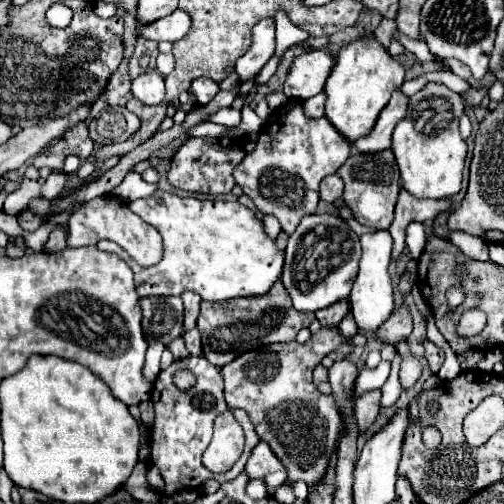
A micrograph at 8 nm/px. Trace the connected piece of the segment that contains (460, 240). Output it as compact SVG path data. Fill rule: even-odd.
M450 232L448 241L457 246L462 253L478 261L489 260L488 242L478 240L478 236L466 236L466 232Z

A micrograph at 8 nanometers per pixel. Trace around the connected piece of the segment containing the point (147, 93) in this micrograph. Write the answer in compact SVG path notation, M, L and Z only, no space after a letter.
M148 72L132 80L132 94L146 106L158 106L164 102L164 76Z

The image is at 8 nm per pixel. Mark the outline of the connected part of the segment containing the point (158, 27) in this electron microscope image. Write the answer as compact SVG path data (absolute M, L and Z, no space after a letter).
M176 10L154 24L136 24L136 28L142 28L142 36L148 40L176 42L190 30L190 16L184 10Z

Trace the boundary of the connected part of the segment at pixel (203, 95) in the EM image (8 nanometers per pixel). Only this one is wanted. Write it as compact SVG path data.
M196 78L196 80L190 84L190 90L192 90L196 102L202 106L202 104L208 104L220 88L218 88L218 82L214 82L214 80L210 80L210 78Z

